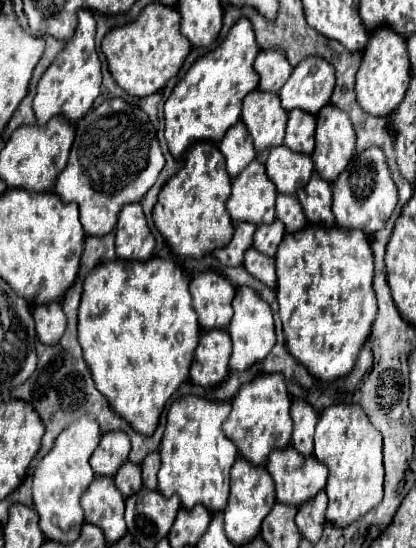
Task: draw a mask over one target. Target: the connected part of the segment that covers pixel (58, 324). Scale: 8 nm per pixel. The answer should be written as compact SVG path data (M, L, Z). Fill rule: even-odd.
M48 302L48 306L36 306L32 310L34 322L36 322L36 334L40 342L52 344L58 342L66 328L66 316L62 312L60 302Z

